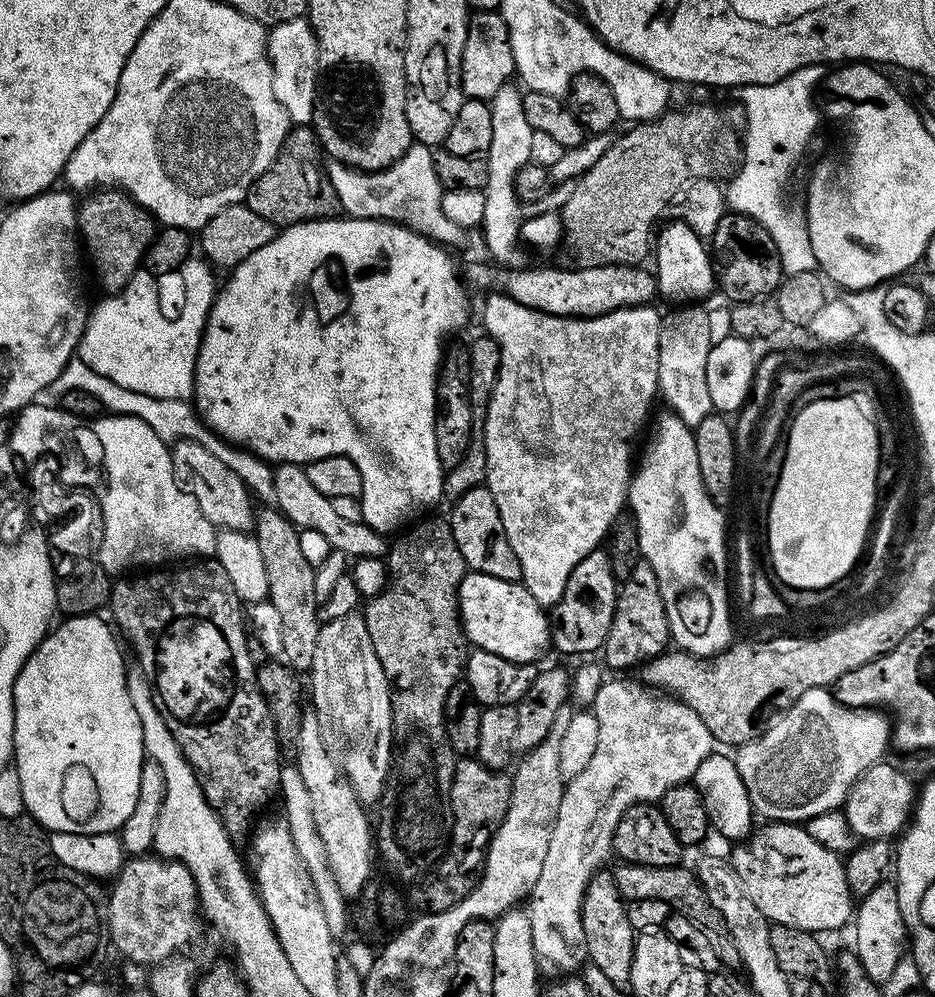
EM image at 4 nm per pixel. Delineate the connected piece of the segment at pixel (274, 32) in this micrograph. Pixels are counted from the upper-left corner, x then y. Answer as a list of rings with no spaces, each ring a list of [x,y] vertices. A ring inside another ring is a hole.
[[[307,19],[287,20],[268,32],[268,61],[272,63],[274,94],[282,102],[289,121],[296,126],[311,125],[314,102],[318,98],[318,77],[316,31]]]

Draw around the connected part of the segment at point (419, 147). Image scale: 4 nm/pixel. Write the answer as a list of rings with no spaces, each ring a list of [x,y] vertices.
[[[413,142],[398,162],[394,162],[389,168],[383,168],[377,172],[363,172],[357,168],[347,168],[342,162],[332,160],[326,168],[329,186],[337,196],[339,207],[344,212],[348,211],[345,213],[353,220],[388,220],[392,224],[400,224],[402,227],[414,230],[442,245],[460,244],[463,242],[466,232],[450,218],[446,218],[446,214],[442,210],[445,189],[441,188],[440,179],[434,170],[432,153],[433,149],[429,145]]]

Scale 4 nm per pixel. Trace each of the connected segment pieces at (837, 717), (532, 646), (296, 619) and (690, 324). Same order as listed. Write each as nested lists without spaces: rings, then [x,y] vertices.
[[[815,688],[806,690],[802,698],[783,709],[760,735],[739,745],[734,759],[738,774],[742,774],[742,786],[746,786],[752,811],[757,817],[765,816],[763,819],[768,822],[807,822],[816,816],[837,811],[847,800],[848,791],[856,779],[870,766],[885,759],[884,751],[889,751],[891,738],[892,724],[883,711],[851,708],[838,702],[828,688]]]
[[[467,571],[459,586],[457,604],[465,639],[475,648],[515,664],[533,664],[551,645],[551,623],[545,609],[519,581]]]
[[[264,506],[255,513],[254,535],[258,550],[262,550],[262,562],[266,565],[268,600],[282,617],[283,659],[289,668],[304,674],[311,669],[314,662],[314,649],[318,646],[322,621],[314,590],[316,570],[310,562],[306,562],[306,557],[302,554],[300,533],[301,529],[291,524],[276,506]]]
[[[700,304],[683,305],[670,310],[661,317],[659,326],[659,393],[671,407],[669,409],[684,424],[694,428],[714,410],[706,381],[706,361],[713,345],[710,318],[707,309]]]

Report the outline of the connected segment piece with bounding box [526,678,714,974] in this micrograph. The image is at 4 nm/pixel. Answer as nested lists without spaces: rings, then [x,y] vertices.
[[[605,679],[598,690],[598,698],[594,698],[590,706],[594,718],[598,718],[598,747],[594,749],[594,758],[590,758],[582,774],[564,785],[554,834],[550,834],[550,850],[546,850],[542,874],[538,882],[534,882],[534,890],[526,901],[536,958],[545,973],[576,974],[588,960],[586,930],[582,930],[582,902],[590,878],[605,867],[604,859],[613,855],[612,839],[618,818],[622,818],[630,806],[659,801],[675,784],[689,783],[698,766],[702,766],[704,759],[714,751],[714,741],[710,730],[706,730],[706,722],[702,722],[690,706],[659,691],[639,687],[636,688],[632,680]]]

